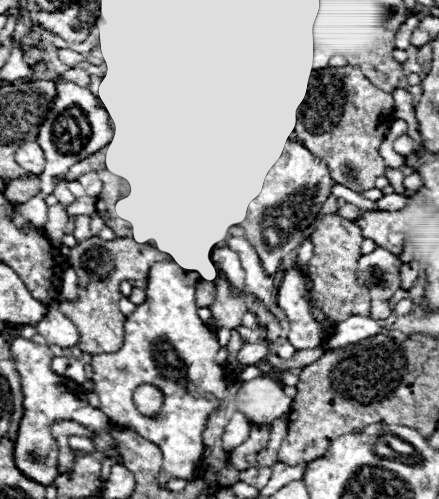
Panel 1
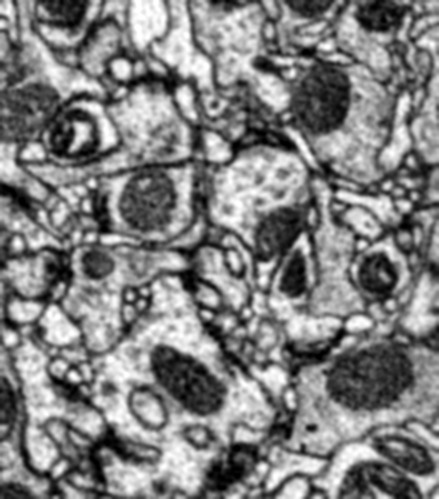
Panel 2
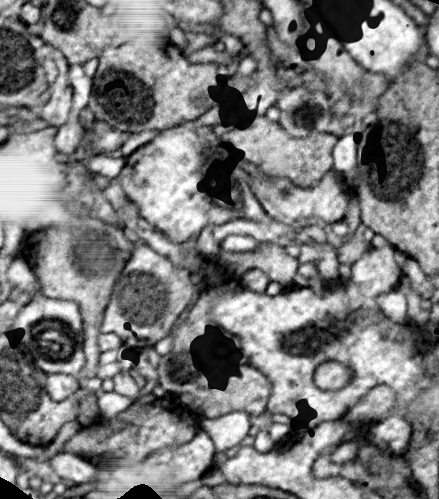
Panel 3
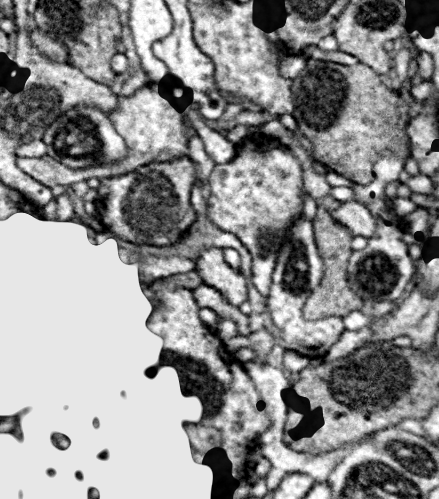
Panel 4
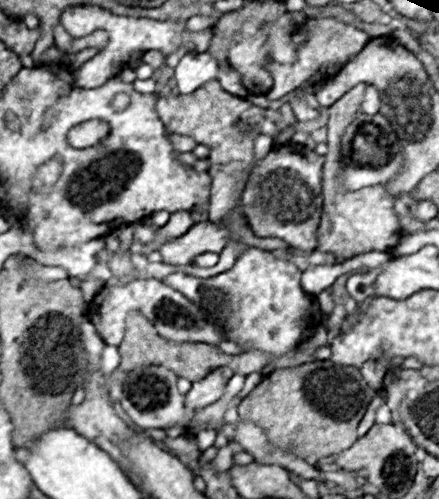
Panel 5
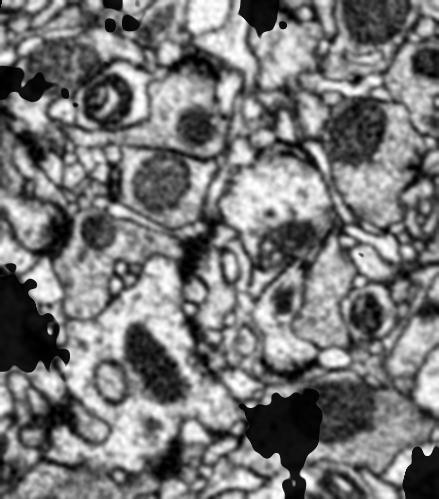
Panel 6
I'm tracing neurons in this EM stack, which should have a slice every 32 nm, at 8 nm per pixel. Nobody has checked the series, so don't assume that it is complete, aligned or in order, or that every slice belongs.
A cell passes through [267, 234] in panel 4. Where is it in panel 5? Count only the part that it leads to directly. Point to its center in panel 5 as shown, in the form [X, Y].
[259, 305]

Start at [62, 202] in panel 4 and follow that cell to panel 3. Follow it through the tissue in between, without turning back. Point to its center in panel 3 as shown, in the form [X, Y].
[125, 385]

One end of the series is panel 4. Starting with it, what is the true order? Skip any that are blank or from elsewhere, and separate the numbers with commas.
4, 5, 2, 6, 3, 1

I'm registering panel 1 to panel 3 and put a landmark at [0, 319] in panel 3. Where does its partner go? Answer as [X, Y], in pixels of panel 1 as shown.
[69, 75]

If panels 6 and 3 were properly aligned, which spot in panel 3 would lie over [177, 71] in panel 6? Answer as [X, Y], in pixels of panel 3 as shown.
[37, 266]

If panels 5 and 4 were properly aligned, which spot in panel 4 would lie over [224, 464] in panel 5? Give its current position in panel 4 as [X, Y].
[423, 181]

